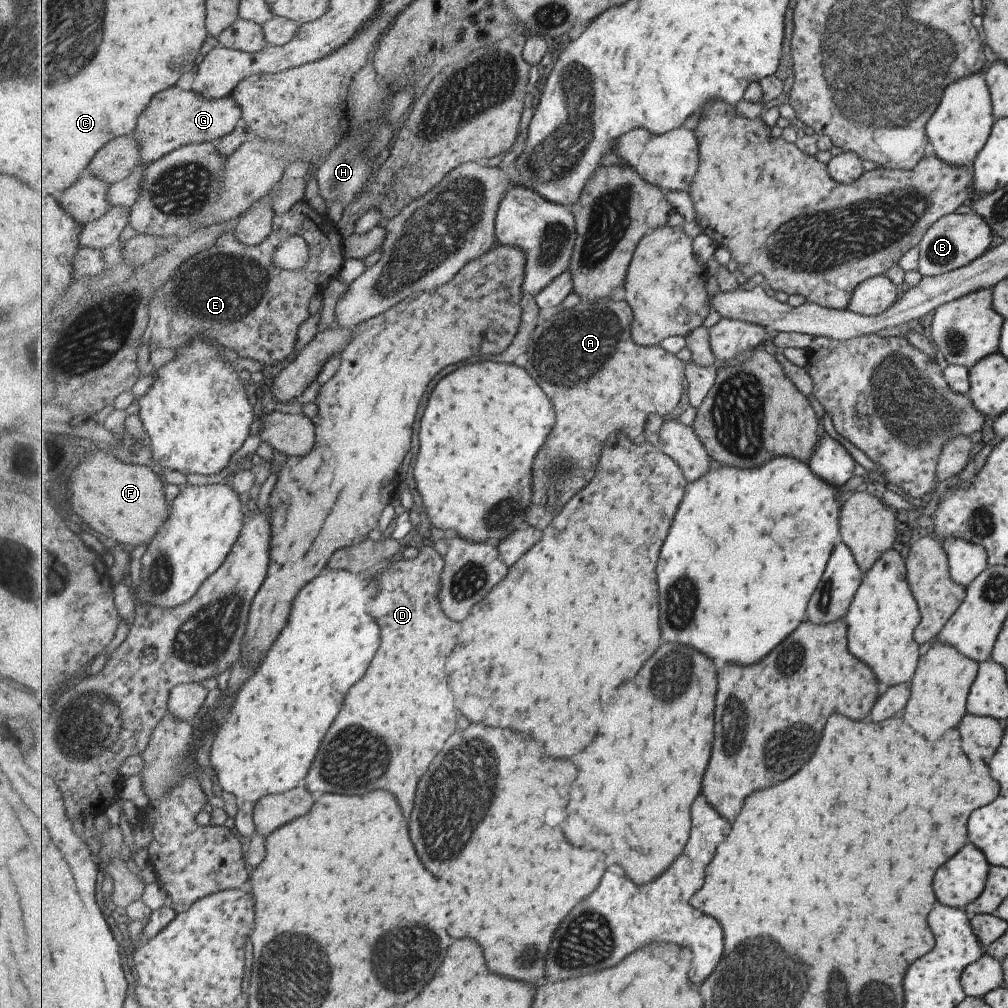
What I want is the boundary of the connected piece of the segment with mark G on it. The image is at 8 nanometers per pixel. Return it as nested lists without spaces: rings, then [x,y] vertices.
[[[174,86],[154,96],[150,106],[139,117],[133,135],[142,145],[142,164],[148,166],[182,146],[213,143],[231,134],[241,122],[239,120],[242,120],[242,107],[233,97],[213,100],[192,90],[185,91]]]

